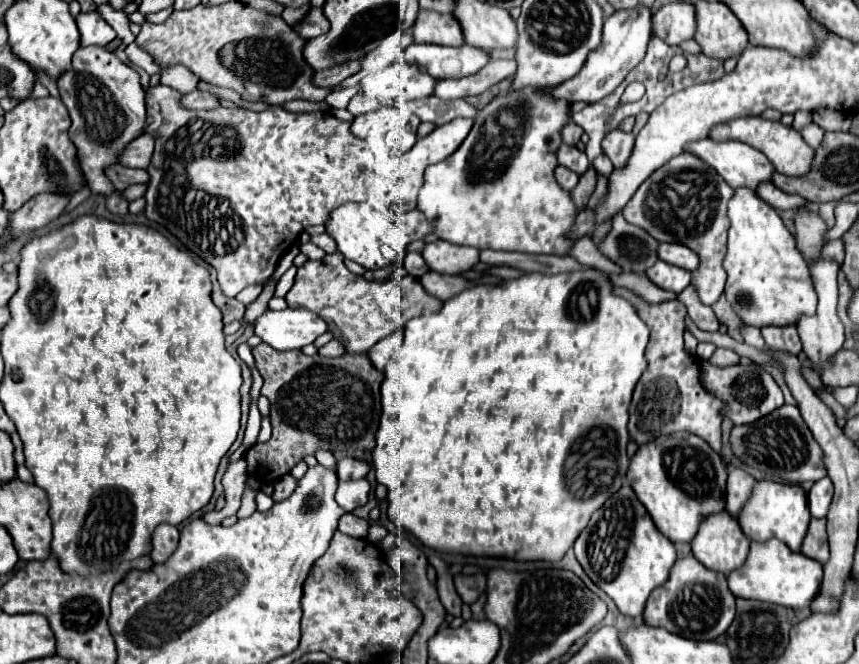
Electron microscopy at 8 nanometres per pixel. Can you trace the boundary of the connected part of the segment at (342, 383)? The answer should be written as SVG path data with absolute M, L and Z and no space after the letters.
M263 342L253 348L253 356L263 376L261 394L271 400L273 436L245 454L251 478L261 484L277 482L303 456L315 450L373 450L381 418L379 386L383 372L373 366L369 354L345 354L341 358L305 356L299 350L279 352Z

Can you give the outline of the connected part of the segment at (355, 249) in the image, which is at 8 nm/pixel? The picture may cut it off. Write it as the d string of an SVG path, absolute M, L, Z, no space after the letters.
M367 202L355 204L343 204L331 212L331 218L327 222L327 234L331 234L337 242L337 250L361 264L365 270L379 270L387 268L393 262L403 262L407 254L407 246L413 240L423 240L433 232L431 222L427 222L427 216L421 214L421 210L411 210L411 212L393 212L389 208L385 210L375 210Z

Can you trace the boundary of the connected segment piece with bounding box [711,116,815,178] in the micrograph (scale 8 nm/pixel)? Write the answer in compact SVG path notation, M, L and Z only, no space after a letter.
M761 116L735 118L731 122L719 124L711 130L711 138L745 142L745 144L753 146L755 150L763 152L773 162L773 166L779 174L787 174L787 176L795 176L795 178L803 176L803 174L807 174L807 170L811 170L811 158L815 156L815 150L801 138L801 134L797 130L793 130L791 126L783 126L781 122L763 120Z

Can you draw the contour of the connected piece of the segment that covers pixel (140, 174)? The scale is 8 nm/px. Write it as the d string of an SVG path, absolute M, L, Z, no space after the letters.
M121 164L107 168L107 176L119 192L123 192L131 184L147 184L149 182L147 170L133 170L133 168L125 168Z

